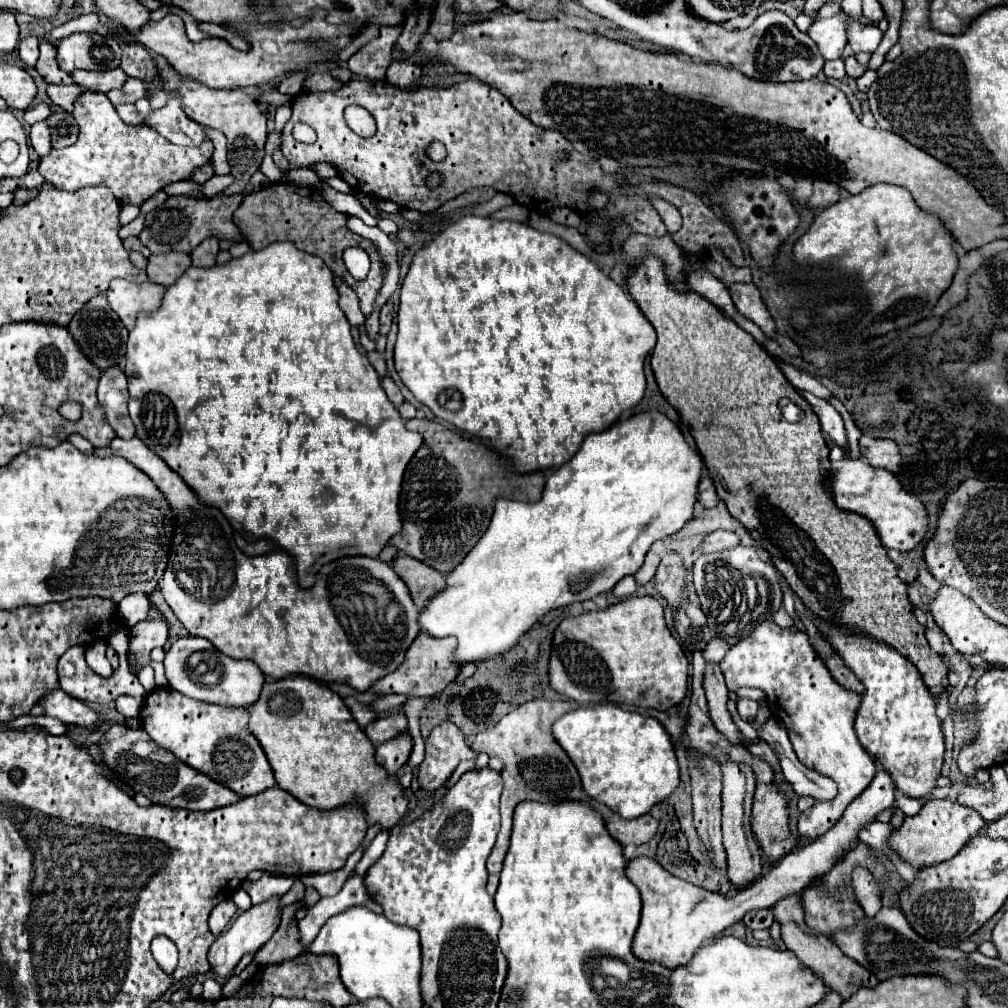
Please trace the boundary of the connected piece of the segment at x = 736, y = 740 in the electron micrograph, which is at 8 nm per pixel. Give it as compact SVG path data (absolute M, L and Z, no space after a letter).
M706 664L704 690L706 690L706 700L708 700L708 714L716 730L722 732L722 736L730 744L742 746L744 744L742 734L738 726L732 722L732 716L728 712L728 688L726 688L726 682L722 678L718 664Z

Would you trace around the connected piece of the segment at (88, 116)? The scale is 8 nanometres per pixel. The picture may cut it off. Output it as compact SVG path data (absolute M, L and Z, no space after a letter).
M86 90L78 98L72 116L78 122L78 140L68 148L52 150L48 156L42 156L38 166L46 182L64 192L76 194L82 188L106 186L122 206L142 206L162 188L180 180L190 180L190 176L206 166L214 154L212 140L192 148L176 146L148 126L126 124L106 94L100 92Z

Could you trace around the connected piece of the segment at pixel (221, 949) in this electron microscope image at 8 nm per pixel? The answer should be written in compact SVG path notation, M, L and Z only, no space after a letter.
M270 898L258 906L252 906L250 910L242 912L238 918L234 918L234 922L228 926L226 932L218 934L214 944L210 946L210 952L208 952L208 962L210 962L210 968L216 976L220 978L228 978L234 970L234 966L240 962L242 956L246 954L256 954L270 938L272 934L276 932L280 924L280 906L278 906L278 898Z

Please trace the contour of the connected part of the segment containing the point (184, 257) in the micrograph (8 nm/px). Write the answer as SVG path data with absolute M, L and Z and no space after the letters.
M166 252L166 254L152 254L148 258L148 278L150 282L170 286L178 280L178 276L184 274L184 270L190 266L190 254L182 252Z

